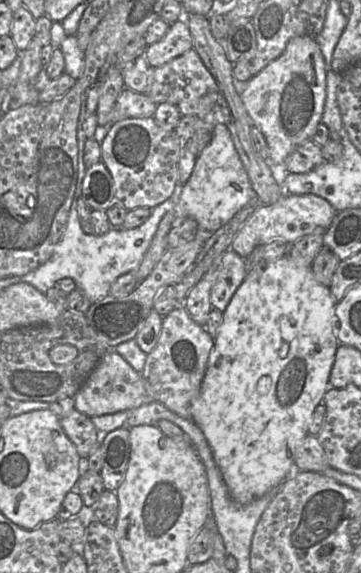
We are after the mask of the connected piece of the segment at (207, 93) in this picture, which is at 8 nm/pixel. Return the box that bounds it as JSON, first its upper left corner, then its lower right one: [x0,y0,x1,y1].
[141,48,221,117]

